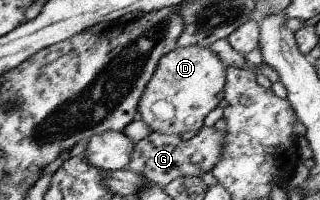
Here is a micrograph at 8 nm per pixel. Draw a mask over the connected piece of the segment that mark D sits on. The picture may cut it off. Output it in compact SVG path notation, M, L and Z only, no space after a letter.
M188 46L174 48L163 55L140 94L136 109L152 132L180 136L185 131L198 131L204 117L223 98L225 69L208 47Z

